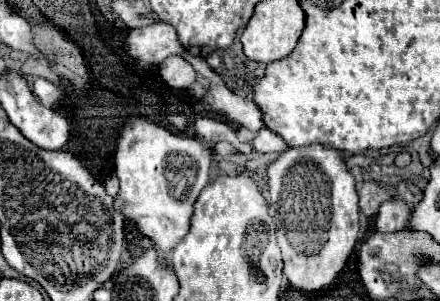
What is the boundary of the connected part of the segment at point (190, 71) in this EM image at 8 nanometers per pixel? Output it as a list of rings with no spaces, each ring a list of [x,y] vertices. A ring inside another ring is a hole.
[[[168,56],[158,64],[162,80],[174,88],[190,88],[196,80],[196,70],[182,56]]]

